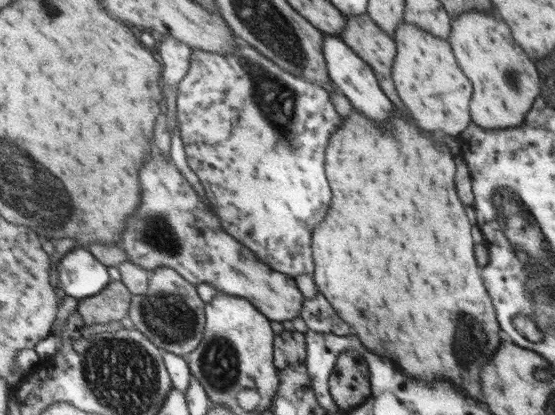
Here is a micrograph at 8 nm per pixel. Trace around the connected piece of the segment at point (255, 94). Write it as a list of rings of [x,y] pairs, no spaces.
[[[238,39],[239,45],[236,50],[224,54],[211,53],[192,48],[192,56],[189,71],[183,81],[180,81],[178,89],[178,107],[177,121],[180,124],[180,137],[183,141],[187,162],[190,169],[198,176],[201,181],[203,191],[209,208],[214,212],[221,221],[221,226],[231,236],[234,236],[240,244],[250,248],[252,252],[267,267],[285,275],[291,275],[294,278],[301,273],[314,273],[313,255],[309,249],[309,235],[311,229],[321,223],[327,205],[329,205],[329,187],[323,175],[323,147],[329,139],[329,133],[335,127],[341,127],[343,115],[339,115],[339,107],[335,107],[335,99],[331,99],[331,90],[324,90],[319,84],[313,83],[305,78],[291,75],[291,72],[285,71],[278,66],[278,63],[267,59],[262,53],[259,53],[254,47],[247,42]]]

